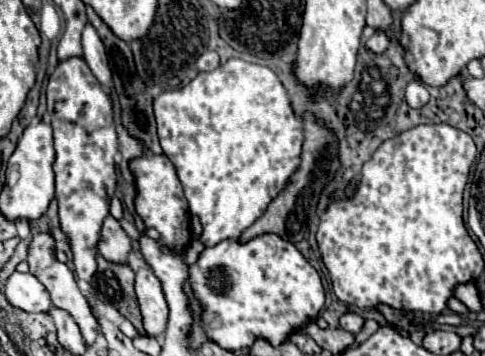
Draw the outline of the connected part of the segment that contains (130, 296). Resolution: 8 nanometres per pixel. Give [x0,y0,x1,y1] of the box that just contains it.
[94,256,146,334]

